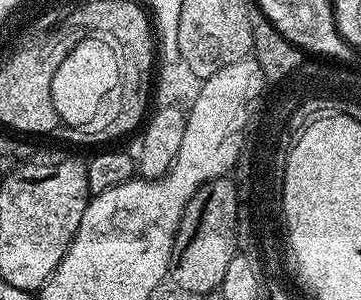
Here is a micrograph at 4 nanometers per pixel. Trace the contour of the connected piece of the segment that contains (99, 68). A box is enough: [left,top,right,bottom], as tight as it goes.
[51,39,120,127]

